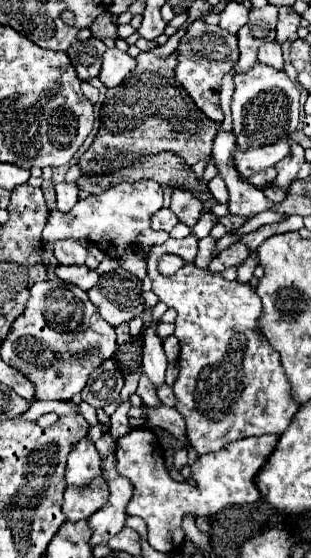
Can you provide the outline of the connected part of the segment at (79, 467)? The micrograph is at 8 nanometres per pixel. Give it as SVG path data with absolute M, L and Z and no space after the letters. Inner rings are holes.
M83 438L75 444L73 452L67 460L67 472L65 472L65 484L75 488L87 488L95 482L95 478L103 478L101 458L95 450L95 446Z

